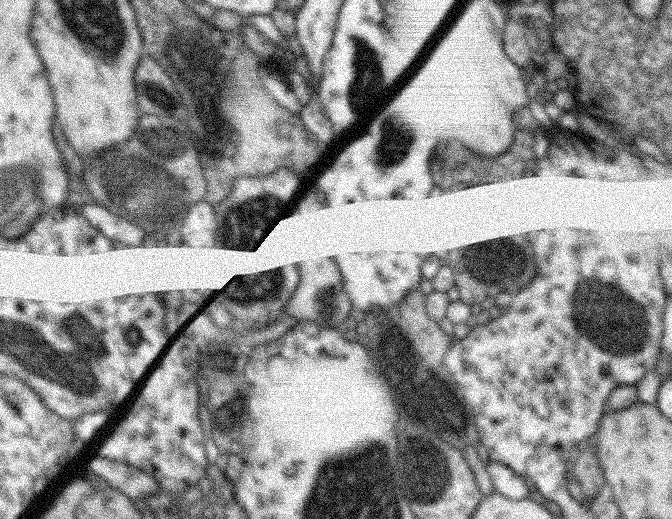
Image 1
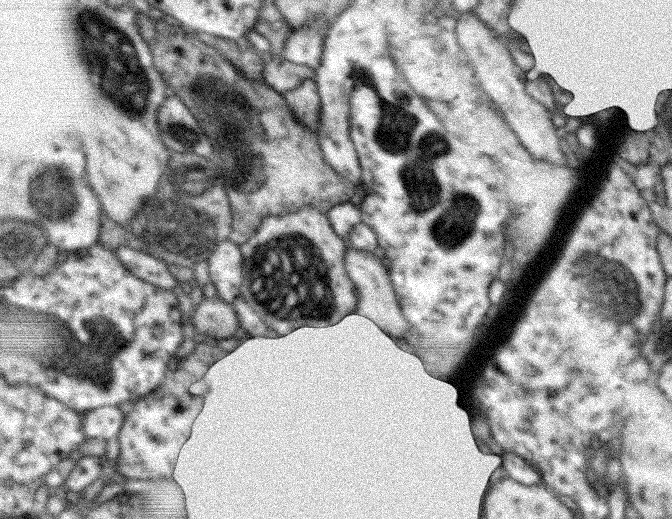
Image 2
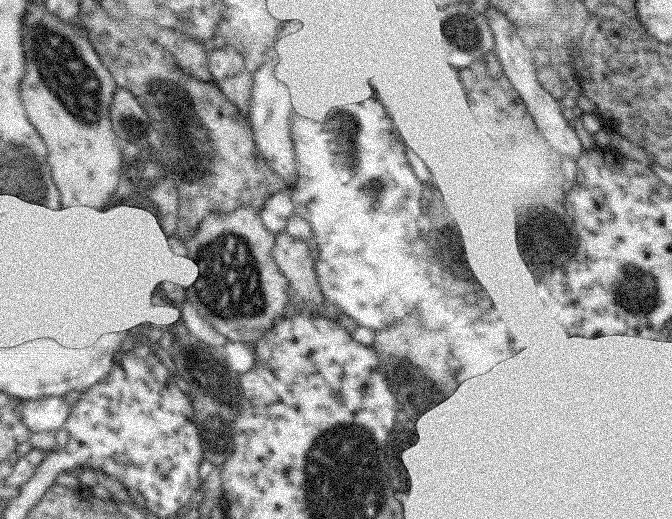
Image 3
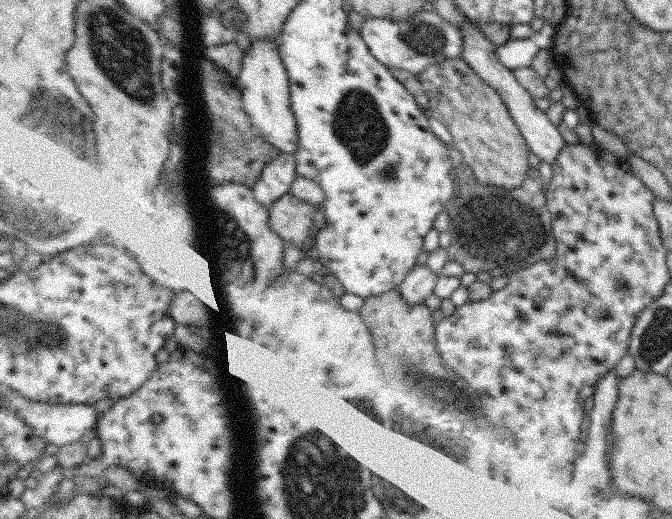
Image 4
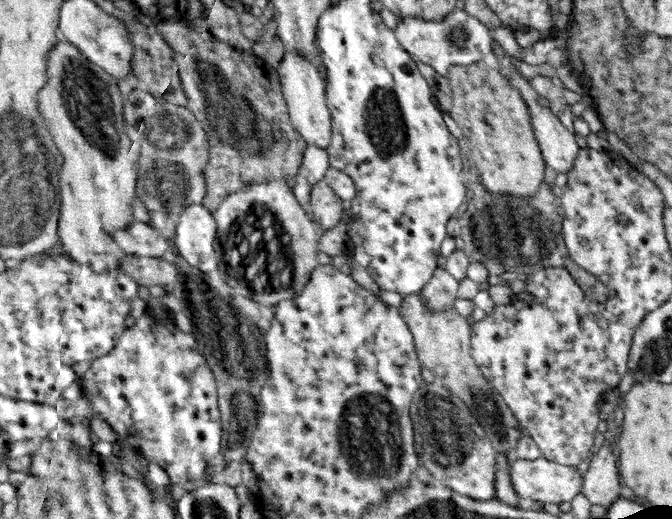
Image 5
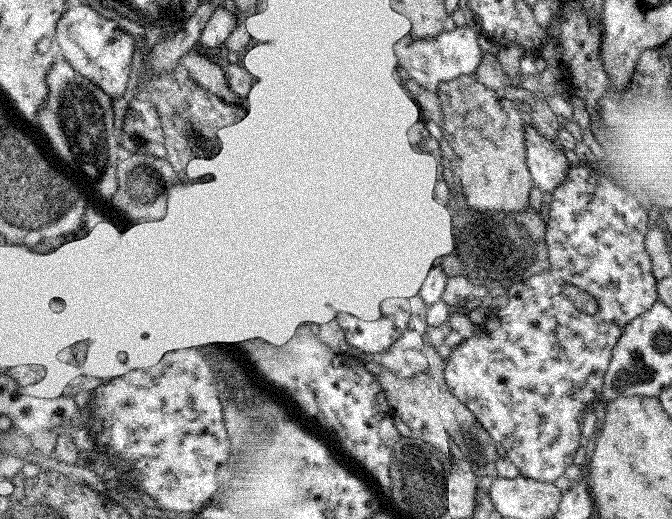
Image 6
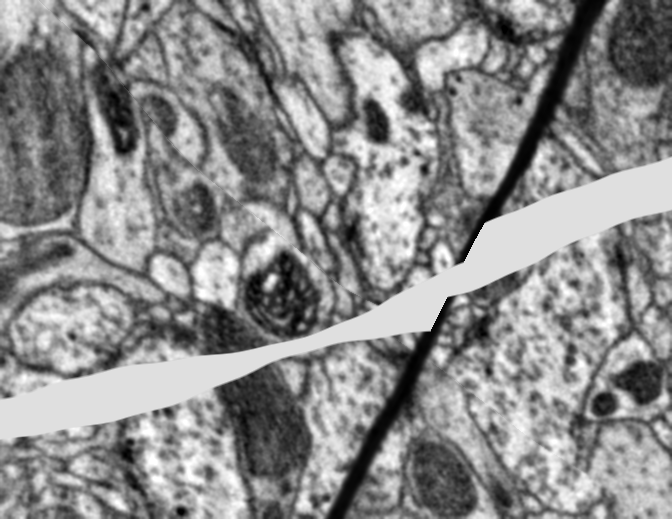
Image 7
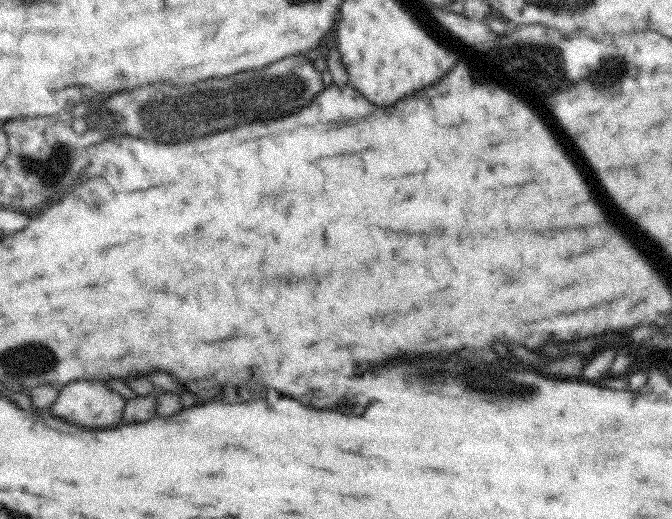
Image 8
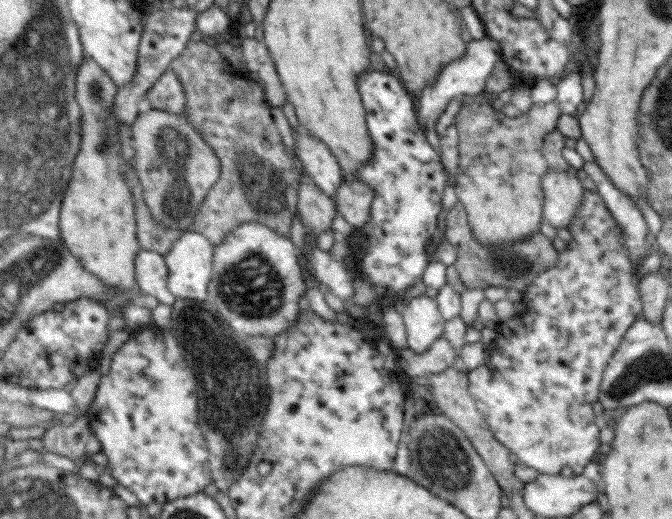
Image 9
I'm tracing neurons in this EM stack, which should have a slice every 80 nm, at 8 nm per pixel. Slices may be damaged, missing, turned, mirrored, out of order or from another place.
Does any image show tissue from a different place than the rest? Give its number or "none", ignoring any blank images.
8

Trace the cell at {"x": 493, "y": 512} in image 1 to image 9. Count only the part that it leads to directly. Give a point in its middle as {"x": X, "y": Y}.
{"x": 550, "y": 496}

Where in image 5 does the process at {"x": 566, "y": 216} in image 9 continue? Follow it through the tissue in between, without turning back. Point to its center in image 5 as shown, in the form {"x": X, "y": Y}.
{"x": 560, "y": 147}

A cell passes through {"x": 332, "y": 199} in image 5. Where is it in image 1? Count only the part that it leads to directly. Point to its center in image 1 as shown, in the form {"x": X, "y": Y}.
{"x": 322, "y": 296}

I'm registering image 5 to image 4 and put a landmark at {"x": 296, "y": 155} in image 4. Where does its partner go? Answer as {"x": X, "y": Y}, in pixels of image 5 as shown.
{"x": 327, "y": 148}

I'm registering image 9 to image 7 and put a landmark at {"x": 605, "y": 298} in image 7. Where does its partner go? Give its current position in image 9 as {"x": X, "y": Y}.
{"x": 629, "y": 286}

